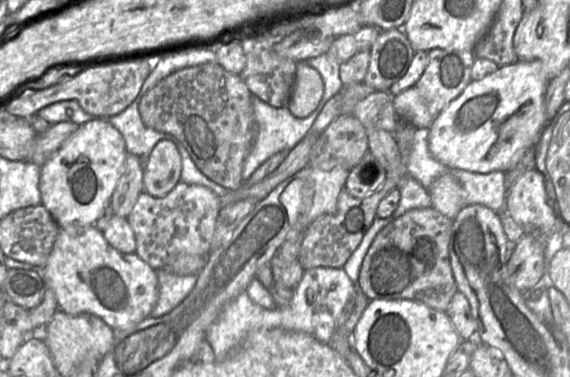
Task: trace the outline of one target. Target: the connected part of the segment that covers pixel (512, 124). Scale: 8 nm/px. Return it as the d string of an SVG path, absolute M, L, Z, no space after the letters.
M519 60L500 66L494 73L478 81L471 81L429 127L429 151L443 165L469 172L487 174L514 169L531 148L540 140L547 126L544 96L549 81L541 61Z

